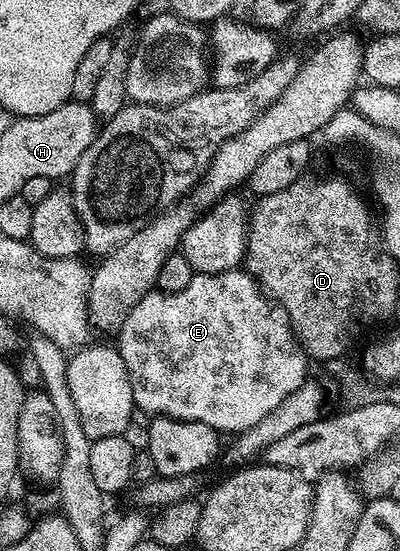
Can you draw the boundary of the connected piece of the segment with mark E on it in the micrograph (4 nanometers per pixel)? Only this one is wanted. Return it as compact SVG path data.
M242 268L230 269L224 273L195 273L192 282L177 293L152 291L145 294L141 303L137 303L137 307L133 307L133 311L129 311L129 315L119 326L117 336L119 336L117 348L129 371L129 383L133 387L136 410L143 412L144 409L147 415L209 423L209 427L218 429L223 435L227 435L227 433L238 435L249 427L253 427L253 423L261 423L261 419L265 419L265 415L269 415L269 411L273 411L273 407L277 407L282 401L289 399L289 395L293 395L293 391L297 391L297 387L301 387L309 377L309 373L307 373L309 358L295 339L295 332L291 330L287 312L268 300L259 284L252 279L250 273Z

